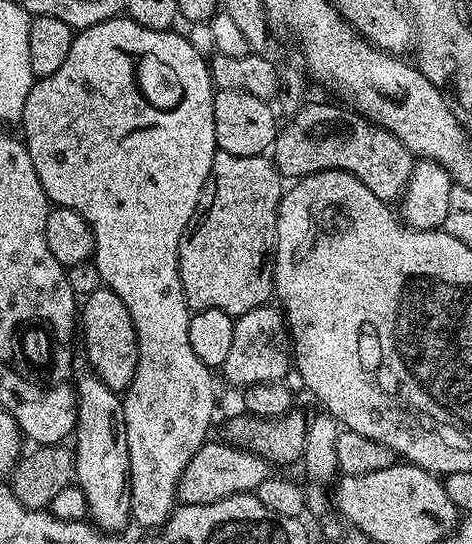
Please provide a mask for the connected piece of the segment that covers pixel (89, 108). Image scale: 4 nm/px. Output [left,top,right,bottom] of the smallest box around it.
[21,16,217,528]

